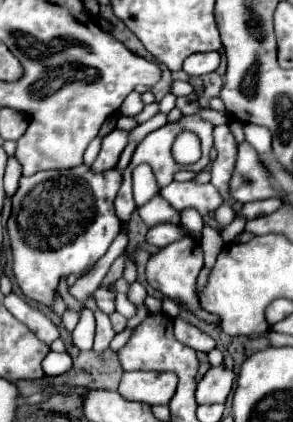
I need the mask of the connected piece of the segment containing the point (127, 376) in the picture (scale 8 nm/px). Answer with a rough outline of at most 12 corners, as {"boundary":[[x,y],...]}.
{"boundary":[[130,371],[118,393],[128,401],[168,405],[176,373]]}

